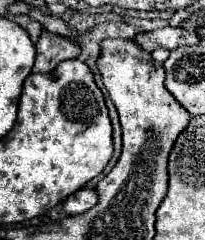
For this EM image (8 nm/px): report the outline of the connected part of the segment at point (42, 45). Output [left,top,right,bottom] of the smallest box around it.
[32,30,82,72]

